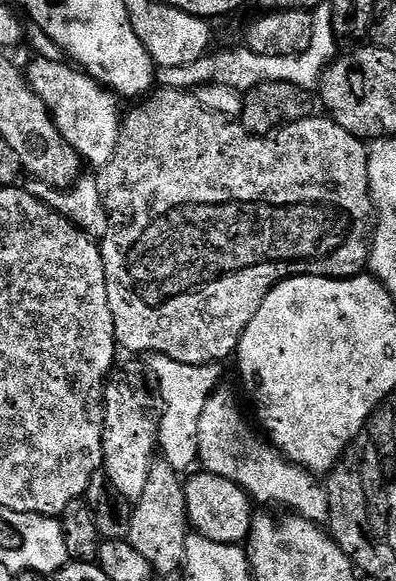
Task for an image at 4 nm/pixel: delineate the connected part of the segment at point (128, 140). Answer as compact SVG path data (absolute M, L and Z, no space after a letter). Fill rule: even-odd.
M158 87L146 100L123 116L122 135L116 151L96 173L100 195L107 209L107 233L100 238L100 248L108 283L108 307L112 311L114 340L121 348L123 345L130 355L157 355L189 365L222 363L225 357L233 358L237 354L248 323L252 323L256 311L260 311L260 303L264 303L266 296L280 282L290 277L357 277L369 266L376 210L374 196L370 194L370 151L367 142L344 131L344 127L326 115L311 115L285 125L269 137L256 137L242 126L241 120L205 109L193 92Z

